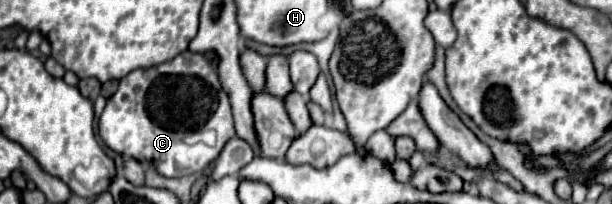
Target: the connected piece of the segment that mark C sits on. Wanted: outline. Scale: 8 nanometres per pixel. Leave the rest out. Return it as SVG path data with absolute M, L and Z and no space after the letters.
M182 52L176 58L152 66L152 68L138 68L124 76L118 84L118 90L98 120L100 138L108 148L118 154L134 156L142 164L150 164L158 168L164 176L182 176L182 174L200 174L212 160L218 158L222 148L230 138L236 136L232 108L228 94L222 90L216 68L204 54Z

